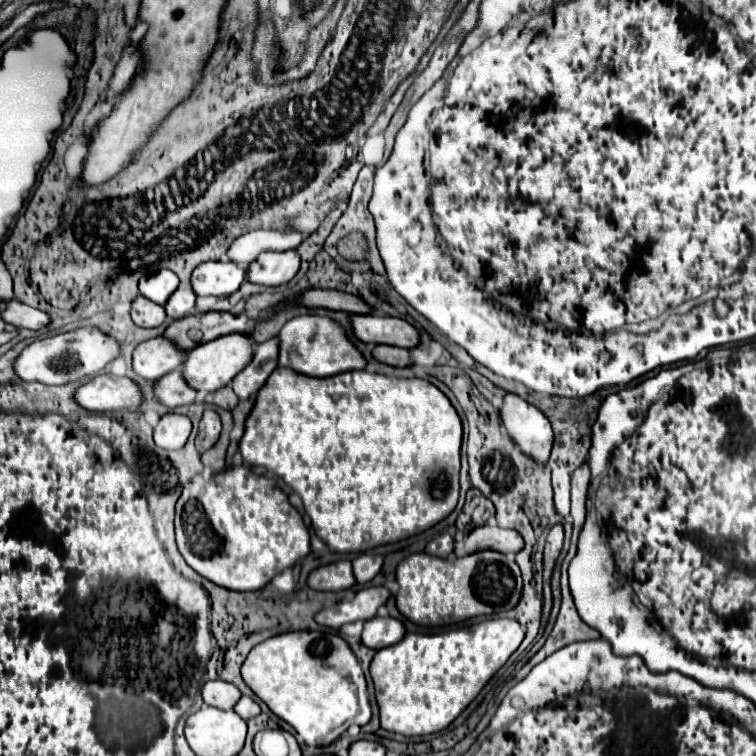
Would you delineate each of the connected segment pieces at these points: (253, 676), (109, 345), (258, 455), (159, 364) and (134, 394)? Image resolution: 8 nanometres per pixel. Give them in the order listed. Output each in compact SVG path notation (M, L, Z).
M286 632L272 636L250 652L242 664L242 678L308 746L330 746L352 724L364 726L372 718L360 662L336 632Z
M80 328L66 334L56 334L44 340L34 340L14 362L14 370L22 380L42 384L66 384L84 376L98 374L108 362L120 356L120 346L114 338L104 336L94 328Z
M278 368L278 384L272 384L272 398L262 398L262 412L250 414L246 430L240 440L240 454L246 464L264 466L268 472L278 474L304 502L306 514L312 520L314 532L336 552L364 552L382 544L398 542L424 532L444 520L458 502L458 472L460 472L460 444L462 424L450 404L450 400L428 380L420 378L388 378L382 374L370 374L366 370L342 372L332 378L310 378L298 376L290 368Z
M152 338L136 346L132 354L132 368L144 380L160 380L164 374L182 366L184 352L178 352L162 338Z
M100 374L86 380L76 392L78 406L90 412L136 408L140 404L138 386L130 378L118 378L114 374Z

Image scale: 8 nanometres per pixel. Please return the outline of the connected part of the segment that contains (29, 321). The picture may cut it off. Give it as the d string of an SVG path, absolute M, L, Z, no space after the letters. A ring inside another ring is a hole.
M12 300L4 310L2 318L10 320L18 328L30 328L30 330L44 330L50 324L50 316L38 308L30 308L26 304L20 304Z

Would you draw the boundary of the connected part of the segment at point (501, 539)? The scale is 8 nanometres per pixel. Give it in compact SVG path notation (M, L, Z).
M484 524L480 528L474 528L474 532L470 532L464 542L460 542L454 550L456 556L466 556L466 554L474 554L478 550L498 550L502 554L508 552L518 552L522 550L524 540L516 530L506 530L500 528L498 524Z

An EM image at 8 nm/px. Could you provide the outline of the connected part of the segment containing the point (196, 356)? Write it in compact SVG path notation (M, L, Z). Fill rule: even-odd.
M238 334L222 336L218 340L198 344L198 348L190 350L184 360L182 376L186 384L196 392L204 392L204 394L216 392L224 388L228 382L232 382L232 378L250 362L250 356L252 356L252 340L248 336L238 336Z

